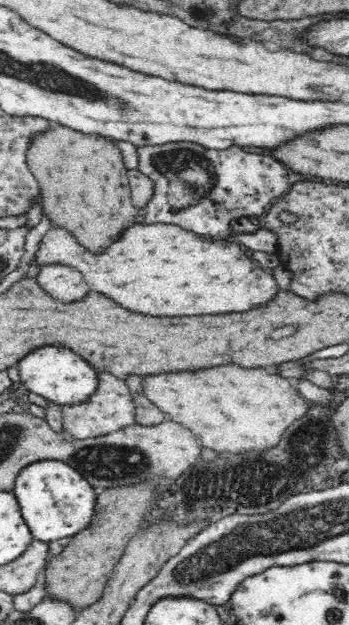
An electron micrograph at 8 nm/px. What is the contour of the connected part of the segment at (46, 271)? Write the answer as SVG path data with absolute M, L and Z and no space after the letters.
M67 267L41 268L36 282L51 298L64 304L79 301L89 293L81 273Z

